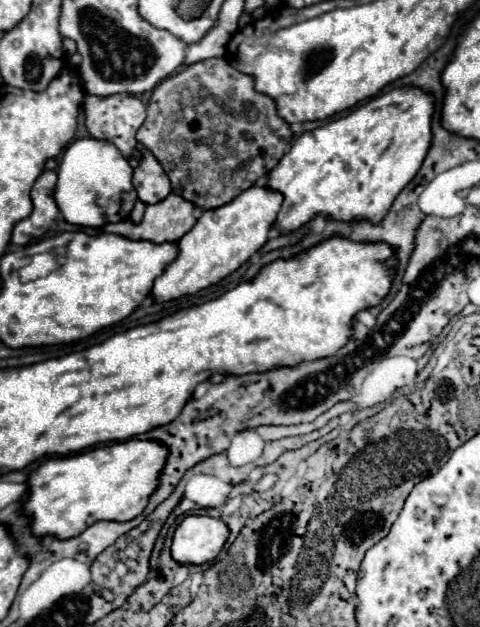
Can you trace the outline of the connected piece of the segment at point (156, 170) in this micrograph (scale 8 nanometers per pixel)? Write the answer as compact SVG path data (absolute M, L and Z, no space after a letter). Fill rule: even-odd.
M138 145L138 149L142 151L142 159L140 159L140 165L134 169L132 183L138 191L140 201L144 201L146 205L158 203L172 193L170 179L160 167L160 163L142 145Z

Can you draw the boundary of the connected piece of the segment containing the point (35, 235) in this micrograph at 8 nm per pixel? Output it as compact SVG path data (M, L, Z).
M44 171L34 187L32 187L32 203L34 211L30 217L18 221L12 231L12 245L28 245L34 239L40 239L46 235L50 225L58 217L58 207L54 201L54 187L56 187L56 173Z

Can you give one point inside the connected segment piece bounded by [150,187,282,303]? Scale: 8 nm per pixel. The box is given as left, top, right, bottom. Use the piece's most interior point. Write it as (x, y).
(224, 238)

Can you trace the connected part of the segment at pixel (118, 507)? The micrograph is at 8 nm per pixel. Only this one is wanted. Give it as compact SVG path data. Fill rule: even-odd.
M128 439L122 443L112 443L104 447L94 447L76 455L56 457L42 463L28 477L28 501L24 501L24 509L34 517L32 531L36 535L52 535L58 539L70 539L80 535L86 527L96 521L130 521L138 517L160 483L160 471L168 459L168 447L154 439Z

